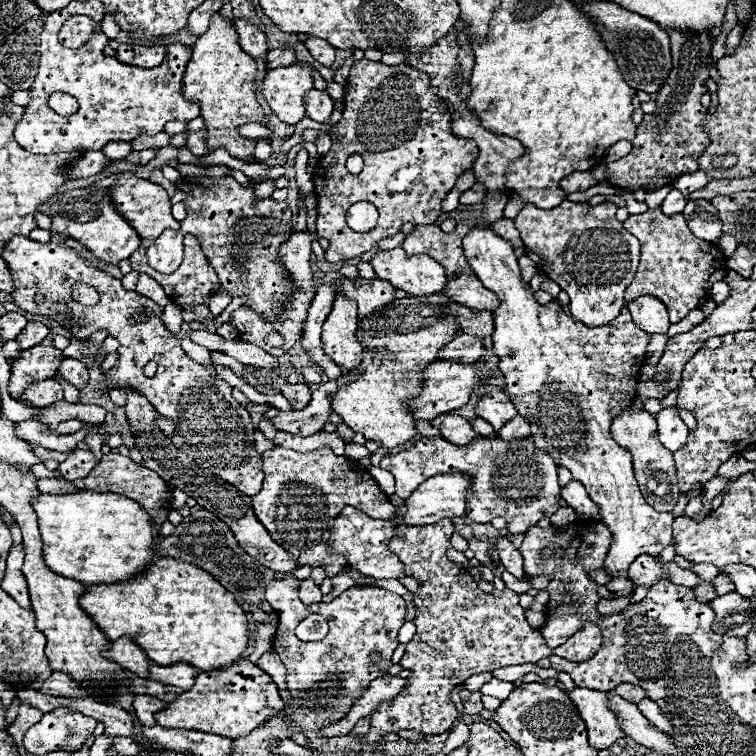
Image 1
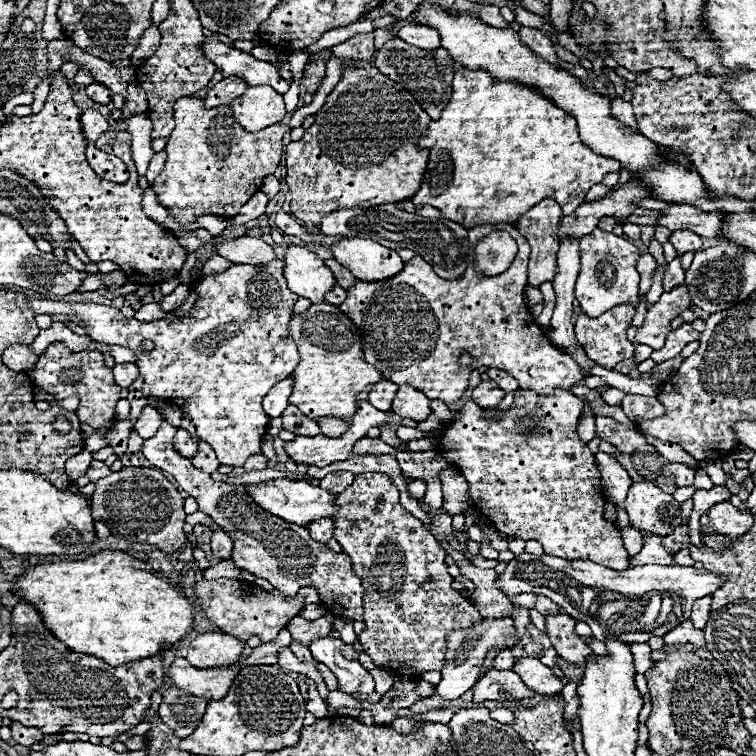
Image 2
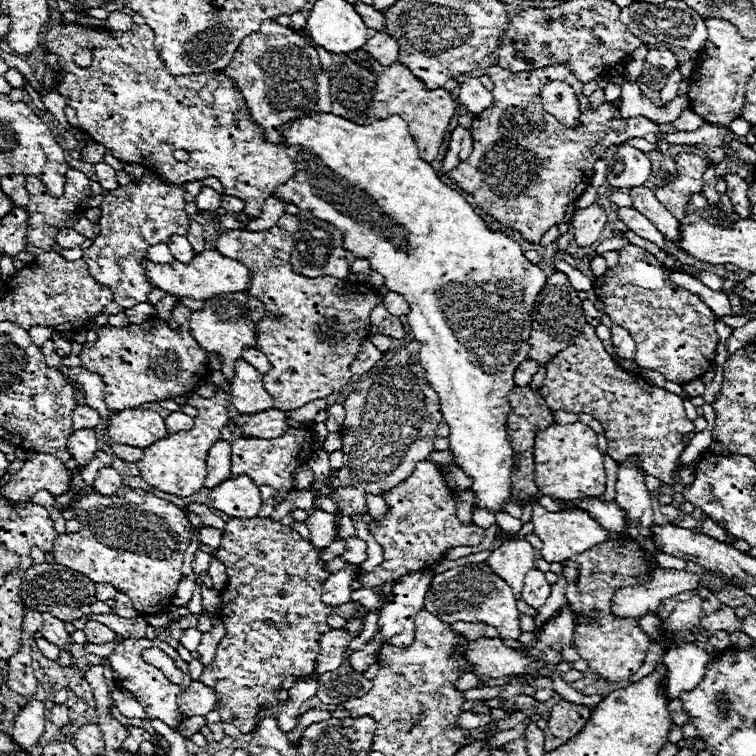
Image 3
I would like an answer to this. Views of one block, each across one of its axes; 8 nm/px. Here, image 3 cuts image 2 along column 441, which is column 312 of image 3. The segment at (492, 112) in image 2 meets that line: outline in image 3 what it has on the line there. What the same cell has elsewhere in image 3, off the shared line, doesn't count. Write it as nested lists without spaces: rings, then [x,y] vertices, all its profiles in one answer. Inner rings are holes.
[[[330,112],[324,114],[314,114],[314,116],[304,116],[300,120],[296,120],[294,124],[286,124],[282,128],[282,144],[292,146],[298,144],[300,146],[300,154],[298,154],[298,172],[292,180],[288,180],[286,184],[278,186],[278,190],[274,192],[276,198],[290,202],[294,206],[298,206],[300,210],[310,210],[316,218],[326,220],[330,224],[334,224],[342,236],[344,236],[344,248],[348,252],[352,252],[358,258],[368,258],[370,266],[374,272],[384,276],[384,286],[388,290],[394,290],[398,294],[402,294],[406,298],[406,302],[410,304],[410,312],[406,316],[406,322],[410,326],[410,332],[414,336],[414,340],[422,342],[420,348],[420,366],[426,372],[426,378],[432,386],[432,390],[438,394],[440,398],[440,410],[444,416],[444,422],[450,426],[450,450],[456,456],[456,464],[474,480],[472,490],[476,492],[476,506],[484,506],[490,510],[502,510],[502,502],[510,500],[510,474],[512,474],[512,464],[514,464],[514,450],[508,442],[508,434],[506,434],[506,418],[510,412],[510,402],[508,402],[508,392],[514,388],[514,372],[520,366],[522,360],[528,358],[530,352],[530,326],[532,326],[532,306],[534,306],[534,298],[540,294],[542,286],[546,284],[546,274],[542,268],[534,266],[532,262],[526,260],[522,246],[512,240],[508,234],[500,232],[500,230],[492,230],[480,214],[474,212],[474,208],[450,186],[446,186],[438,174],[432,170],[432,166],[422,160],[418,156],[418,146],[414,142],[414,138],[408,132],[408,124],[400,118],[400,116],[390,116],[384,120],[376,120],[370,126],[358,126],[354,122],[348,122],[340,116],[334,116]]]

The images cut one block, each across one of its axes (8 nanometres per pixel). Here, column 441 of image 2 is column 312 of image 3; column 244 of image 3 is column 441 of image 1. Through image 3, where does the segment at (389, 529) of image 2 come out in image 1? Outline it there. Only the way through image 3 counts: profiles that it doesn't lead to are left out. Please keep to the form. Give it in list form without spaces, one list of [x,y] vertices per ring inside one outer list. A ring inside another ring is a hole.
[[[444,518],[444,522],[436,522],[432,526],[396,526],[396,534],[390,538],[388,550],[400,558],[400,562],[404,564],[404,572],[420,582],[418,590],[414,592],[416,616],[412,622],[416,624],[416,634],[406,644],[406,652],[400,660],[400,666],[404,670],[412,670],[412,676],[406,678],[402,694],[388,702],[382,702],[376,708],[376,714],[372,714],[370,732],[364,738],[364,742],[370,746],[380,746],[382,732],[418,730],[426,736],[432,736],[450,730],[450,726],[458,718],[458,710],[450,700],[450,692],[456,684],[462,684],[472,674],[492,672],[512,664],[536,664],[536,660],[548,658],[552,654],[542,634],[528,626],[524,618],[526,610],[518,604],[518,594],[514,594],[508,588],[482,592],[476,588],[476,582],[472,580],[468,570],[446,558],[446,548],[450,546],[452,532],[454,526],[450,518]]]

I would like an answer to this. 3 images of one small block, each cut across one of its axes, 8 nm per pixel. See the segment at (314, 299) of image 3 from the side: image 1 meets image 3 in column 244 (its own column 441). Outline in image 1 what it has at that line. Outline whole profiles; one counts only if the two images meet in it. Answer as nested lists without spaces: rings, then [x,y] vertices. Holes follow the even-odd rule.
[[[460,220],[456,230],[446,234],[440,230],[440,226],[436,224],[428,224],[428,226],[416,226],[408,236],[406,240],[402,242],[402,248],[408,252],[408,254],[428,254],[432,258],[436,258],[436,262],[440,262],[446,270],[446,288],[442,290],[444,296],[452,298],[454,302],[466,306],[466,308],[472,308],[472,310],[494,310],[498,306],[498,300],[496,296],[486,290],[482,286],[482,282],[476,278],[476,274],[472,272],[472,268],[468,266],[466,258],[464,258],[464,250],[462,250],[462,238],[464,234],[468,234],[468,230],[472,230],[472,226],[488,226],[484,220]]]

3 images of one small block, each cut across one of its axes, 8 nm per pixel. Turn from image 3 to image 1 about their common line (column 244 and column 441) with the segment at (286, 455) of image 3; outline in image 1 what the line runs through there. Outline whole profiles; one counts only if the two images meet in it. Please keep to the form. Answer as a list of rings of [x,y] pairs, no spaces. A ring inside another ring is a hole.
[[[432,436],[432,438],[420,438],[418,444],[410,450],[398,452],[394,456],[384,456],[382,458],[382,468],[392,472],[396,478],[396,496],[400,498],[408,498],[418,484],[422,484],[424,480],[438,476],[438,474],[466,474],[472,484],[470,484],[470,494],[466,496],[466,510],[468,516],[478,522],[478,524],[488,524],[492,518],[506,518],[506,530],[510,536],[516,534],[526,534],[530,526],[534,526],[534,522],[542,520],[542,518],[550,518],[558,508],[560,508],[560,484],[558,484],[558,466],[554,462],[554,458],[548,458],[548,454],[544,454],[544,450],[536,448],[534,438],[522,438],[520,442],[504,442],[500,438],[484,438],[478,436],[474,438],[468,446],[456,446],[450,444],[448,440],[440,438],[440,436]]]

